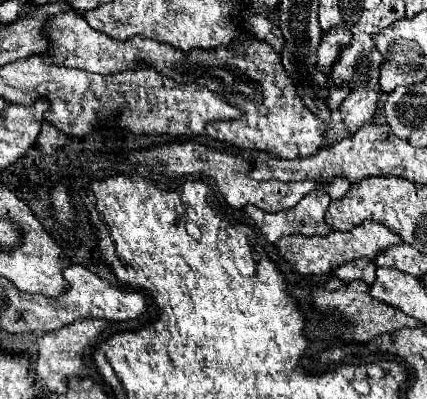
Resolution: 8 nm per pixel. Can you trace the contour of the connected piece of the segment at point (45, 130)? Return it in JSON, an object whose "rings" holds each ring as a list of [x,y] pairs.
{"rings":[[[45,122],[43,128],[41,128],[41,134],[37,138],[37,146],[45,154],[51,154],[55,148],[61,148],[65,144],[67,144],[67,136],[63,132],[59,132],[57,128],[53,128],[49,122]]]}

